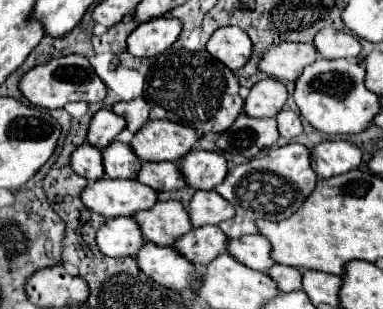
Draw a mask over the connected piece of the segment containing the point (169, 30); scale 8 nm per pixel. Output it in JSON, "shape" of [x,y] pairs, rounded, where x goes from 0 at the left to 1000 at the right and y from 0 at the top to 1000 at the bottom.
{"shape":[[[405,58],[358,84],[332,123],[332,168],[347,181],[405,181],[441,155],[473,110],[462,58]]]}

